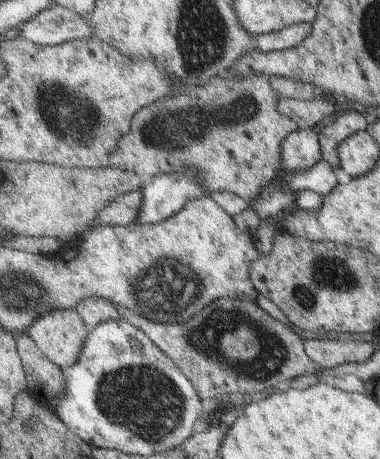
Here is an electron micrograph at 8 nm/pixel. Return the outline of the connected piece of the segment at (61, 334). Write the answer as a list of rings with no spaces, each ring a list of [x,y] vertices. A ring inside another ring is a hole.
[[[56,309],[42,315],[25,333],[50,360],[66,367],[80,359],[90,329],[78,310]]]

